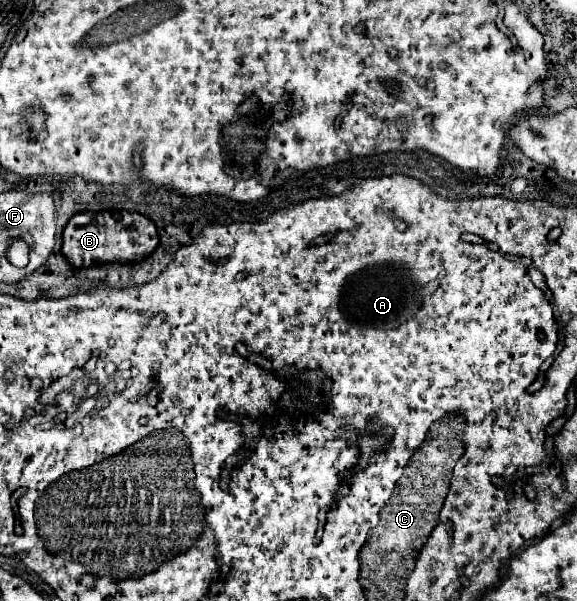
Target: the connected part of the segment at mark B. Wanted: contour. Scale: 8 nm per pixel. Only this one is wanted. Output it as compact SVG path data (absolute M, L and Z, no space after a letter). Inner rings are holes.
M81 211L75 213L63 229L63 255L77 269L101 265L107 261L141 261L149 253L153 253L159 243L157 227L149 217L137 211Z

